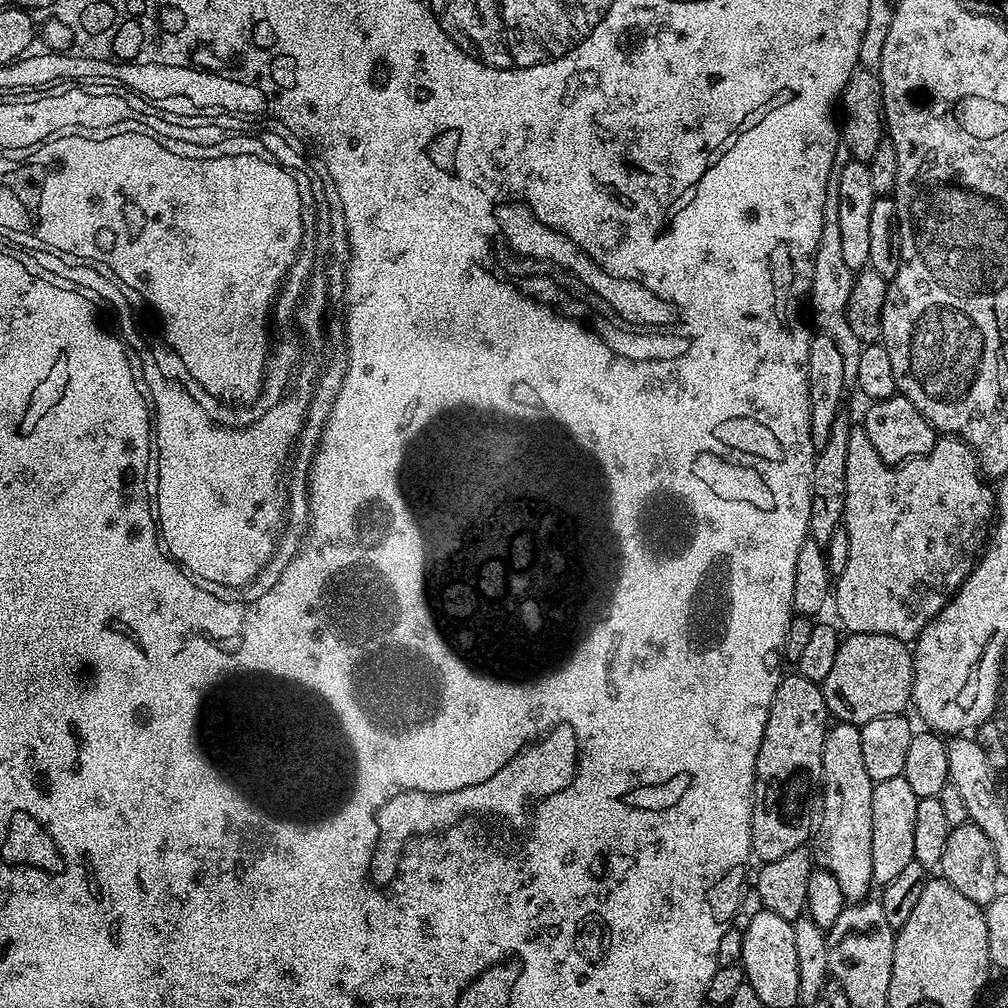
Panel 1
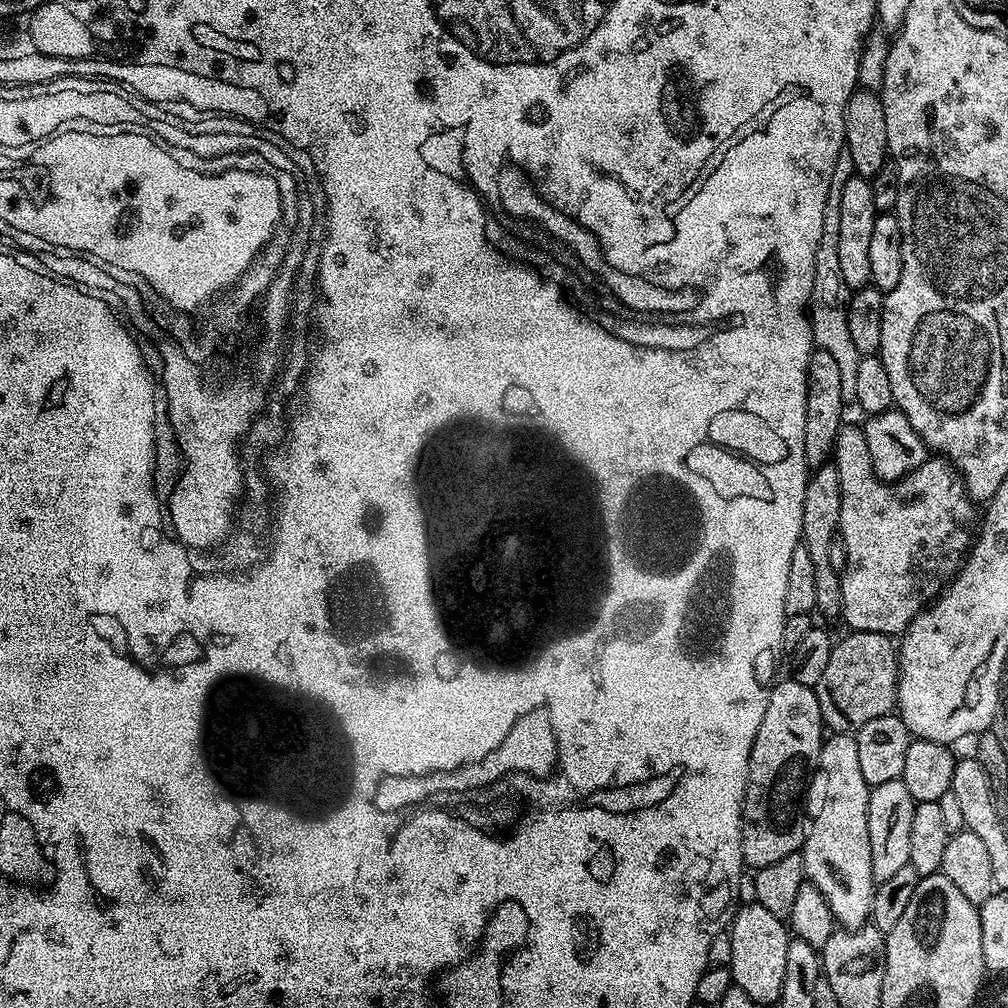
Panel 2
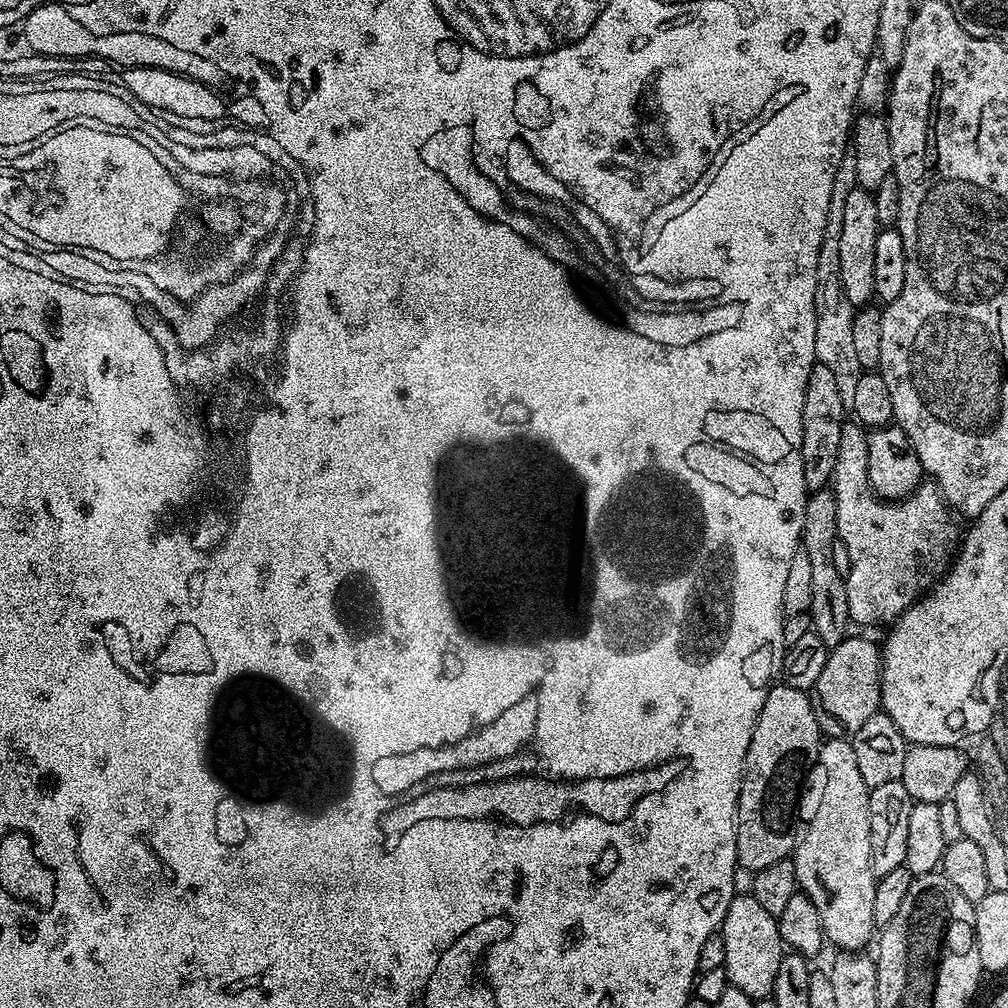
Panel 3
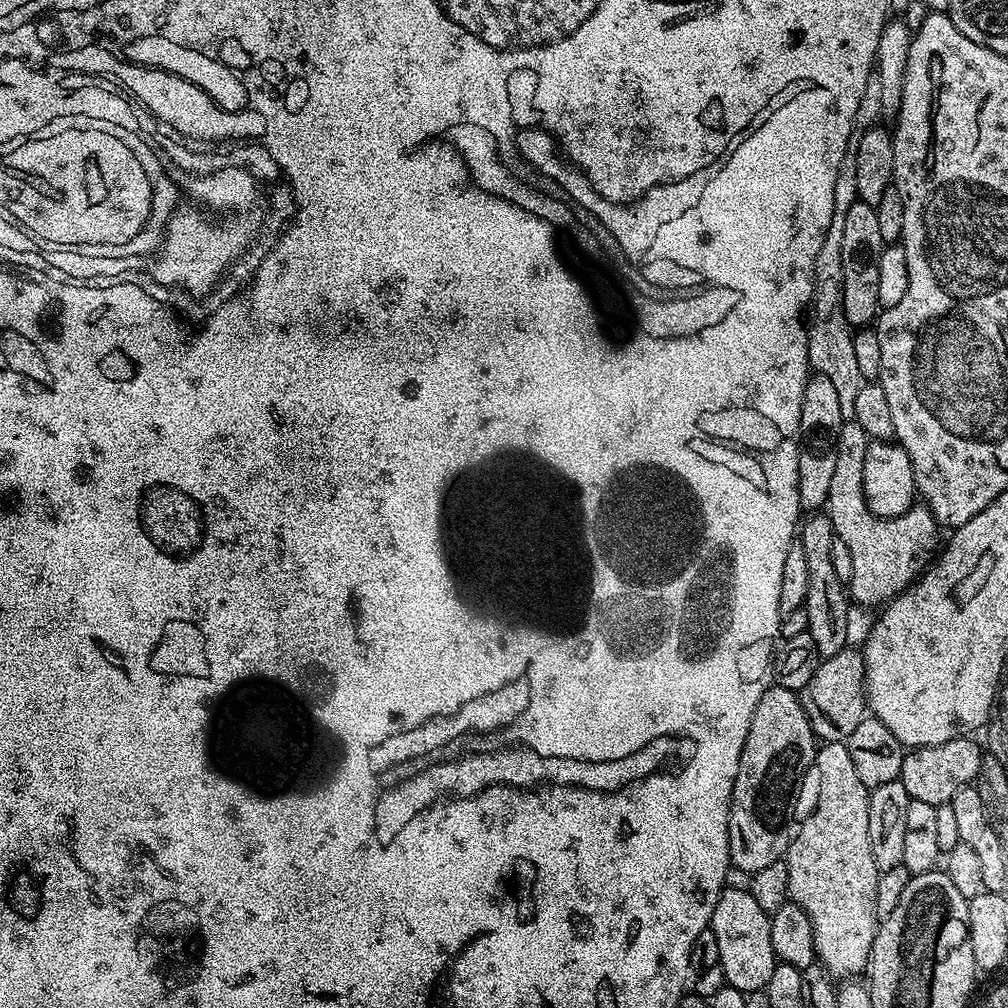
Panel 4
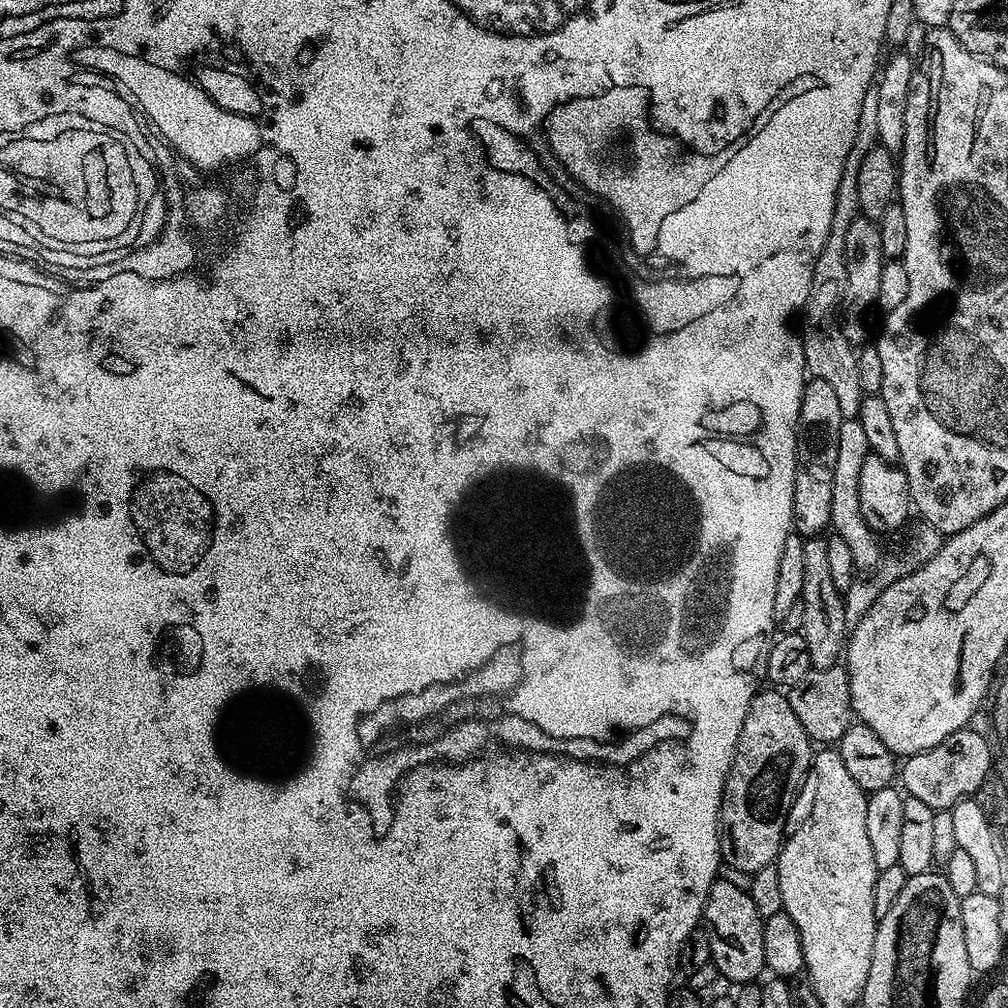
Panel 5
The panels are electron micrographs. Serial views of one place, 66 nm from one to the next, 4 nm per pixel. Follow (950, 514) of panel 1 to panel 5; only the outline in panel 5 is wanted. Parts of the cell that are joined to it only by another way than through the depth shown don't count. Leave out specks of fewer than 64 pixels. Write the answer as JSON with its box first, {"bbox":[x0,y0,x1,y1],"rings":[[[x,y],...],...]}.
{"bbox":[830,419,882,570],"rings":[[[860,419],[844,420],[842,430],[838,430],[838,459],[834,462],[834,490],[830,490],[830,518],[832,519],[830,528],[835,535],[844,539],[846,546],[850,546],[850,554],[854,554],[854,562],[860,570],[872,570],[882,559],[880,544],[876,541],[879,539],[869,533],[858,502],[858,482],[862,474],[862,462],[869,454],[870,449]]]}

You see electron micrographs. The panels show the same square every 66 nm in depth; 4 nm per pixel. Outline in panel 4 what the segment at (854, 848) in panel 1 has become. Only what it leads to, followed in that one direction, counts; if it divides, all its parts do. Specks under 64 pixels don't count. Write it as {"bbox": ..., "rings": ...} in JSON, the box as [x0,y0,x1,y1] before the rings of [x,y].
{"bbox":[786,742,881,978],"rings":[[[824,742],[816,749],[816,762],[814,765],[814,773],[820,779],[820,785],[816,788],[816,805],[812,808],[812,813],[805,818],[797,830],[796,836],[791,837],[786,853],[786,863],[788,865],[788,894],[791,903],[802,906],[802,910],[806,912],[810,920],[810,926],[814,932],[814,946],[816,947],[816,955],[819,963],[824,965],[824,971],[829,977],[844,976],[840,978],[856,978],[856,976],[865,971],[868,967],[868,958],[872,955],[872,943],[876,937],[878,921],[876,918],[876,903],[874,902],[874,894],[878,894],[878,878],[881,872],[874,866],[874,854],[870,854],[870,802],[868,801],[868,793],[870,789],[862,782],[862,778],[858,778],[858,774],[854,771],[854,762],[850,759],[850,750],[847,743],[844,742]]]}

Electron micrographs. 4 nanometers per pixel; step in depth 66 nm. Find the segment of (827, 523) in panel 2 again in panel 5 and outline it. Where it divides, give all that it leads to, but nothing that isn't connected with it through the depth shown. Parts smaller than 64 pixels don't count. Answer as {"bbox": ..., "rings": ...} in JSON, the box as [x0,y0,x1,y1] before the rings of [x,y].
{"bbox":[800,538,850,668],"rings":[[[808,538],[802,550],[804,573],[802,581],[802,626],[800,635],[806,638],[806,654],[810,654],[812,668],[834,668],[841,663],[846,652],[850,625],[844,609],[844,596],[830,579],[830,565],[826,555],[827,539]]]}

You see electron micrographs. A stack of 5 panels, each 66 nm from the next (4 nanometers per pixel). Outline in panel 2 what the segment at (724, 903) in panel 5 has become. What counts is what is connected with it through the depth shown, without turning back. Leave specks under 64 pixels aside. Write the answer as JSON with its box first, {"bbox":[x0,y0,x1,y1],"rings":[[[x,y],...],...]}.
{"bbox":[730,904,790,1006],"rings":[[[746,904],[737,907],[736,917],[731,917],[730,931],[732,933],[732,945],[734,954],[732,955],[731,969],[733,985],[740,987],[746,992],[757,1006],[763,1004],[775,1005],[782,994],[782,986],[786,978],[786,946],[790,939],[790,928],[783,920],[779,920],[766,906],[761,904]]]}

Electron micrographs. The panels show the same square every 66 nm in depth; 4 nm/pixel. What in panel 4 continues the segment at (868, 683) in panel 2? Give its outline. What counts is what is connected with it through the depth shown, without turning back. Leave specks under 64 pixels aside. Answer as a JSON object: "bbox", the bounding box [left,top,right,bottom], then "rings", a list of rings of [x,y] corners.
{"bbox":[799,646,866,742],"rings":[[[849,646],[833,656],[823,657],[814,670],[814,678],[799,689],[800,705],[806,710],[806,718],[812,724],[812,732],[820,742],[847,742],[858,722],[866,715],[864,695],[864,654]]]}

